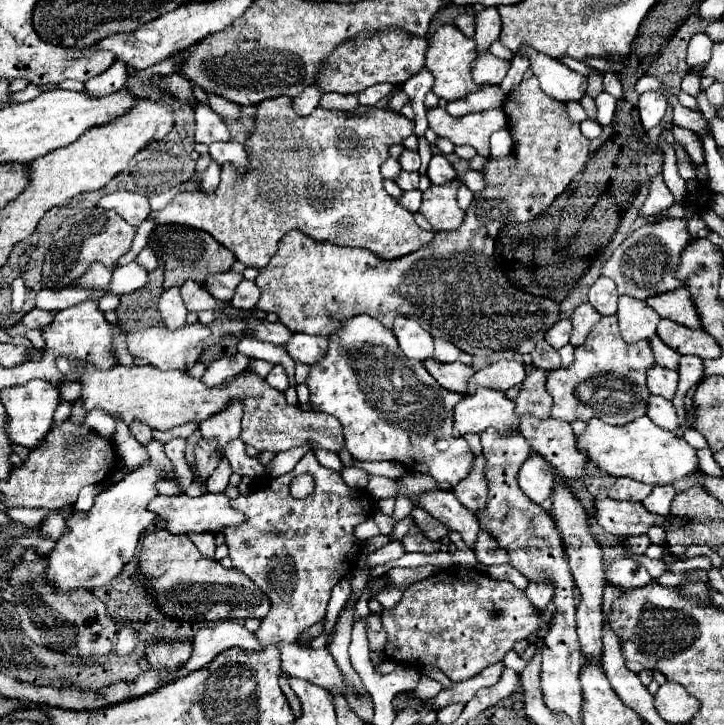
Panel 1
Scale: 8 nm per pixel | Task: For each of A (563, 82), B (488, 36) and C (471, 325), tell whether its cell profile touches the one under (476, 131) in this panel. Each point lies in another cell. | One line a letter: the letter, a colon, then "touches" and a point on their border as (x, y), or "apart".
A: apart
B: apart
C: touches (506, 117)

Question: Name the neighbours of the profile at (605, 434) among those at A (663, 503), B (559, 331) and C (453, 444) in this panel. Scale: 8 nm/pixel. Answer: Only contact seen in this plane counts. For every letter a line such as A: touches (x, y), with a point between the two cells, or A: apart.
A: touches (662, 484)
B: apart
C: apart

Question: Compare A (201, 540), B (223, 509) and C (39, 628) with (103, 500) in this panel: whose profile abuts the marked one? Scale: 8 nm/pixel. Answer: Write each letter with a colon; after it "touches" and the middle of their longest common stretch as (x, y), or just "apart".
A: apart
B: touches (151, 509)
C: touches (55, 586)

